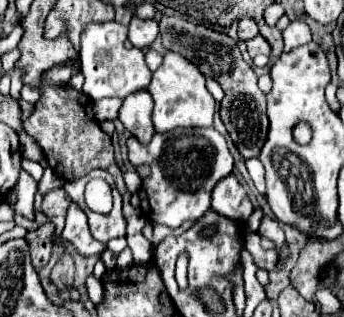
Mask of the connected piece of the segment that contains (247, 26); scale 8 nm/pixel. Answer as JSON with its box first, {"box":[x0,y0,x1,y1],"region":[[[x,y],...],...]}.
{"box":[239,17,259,41],"region":[[[243,17],[241,21],[239,21],[239,39],[241,41],[247,41],[247,39],[253,39],[255,35],[259,35],[259,27],[257,27],[257,23],[251,19],[251,17]]]}

